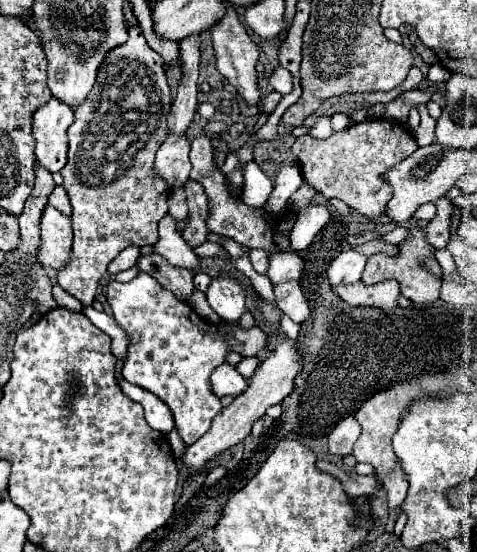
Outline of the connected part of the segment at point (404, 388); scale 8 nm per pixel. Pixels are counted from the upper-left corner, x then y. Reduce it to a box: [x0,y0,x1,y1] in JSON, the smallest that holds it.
[352,374,450,508]

